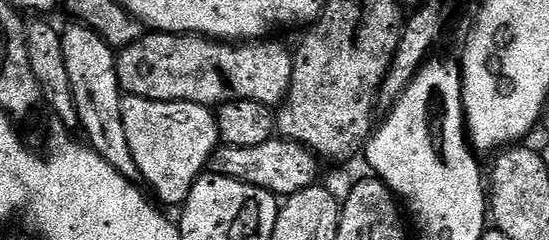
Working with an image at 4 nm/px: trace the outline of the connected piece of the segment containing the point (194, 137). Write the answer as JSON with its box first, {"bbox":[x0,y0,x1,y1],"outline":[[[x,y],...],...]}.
{"bbox":[121,96,220,207],"outline":[[[127,96],[123,100],[121,116],[125,120],[125,136],[129,139],[129,149],[133,152],[133,160],[137,160],[139,178],[151,185],[150,193],[152,195],[155,193],[164,207],[182,207],[193,184],[198,178],[203,177],[208,169],[211,155],[220,145],[216,115],[208,107],[188,102],[154,102],[148,98]]]}

